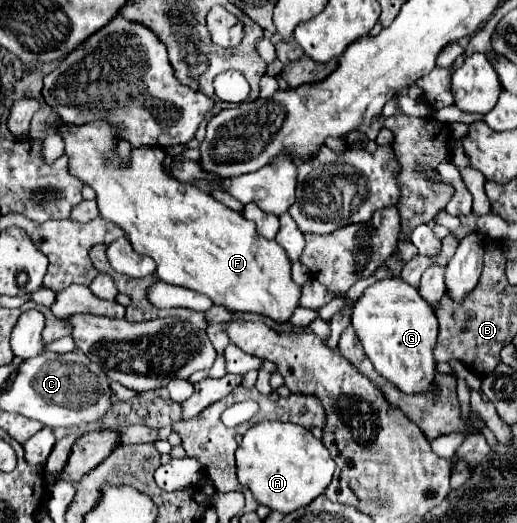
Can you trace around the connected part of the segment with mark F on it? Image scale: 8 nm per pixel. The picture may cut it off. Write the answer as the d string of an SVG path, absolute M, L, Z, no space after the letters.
M87 122L87 124L83 124L83 126L75 126L75 124L71 124L71 126L57 126L57 132L61 134L61 138L63 138L63 142L65 142L65 154L67 154L67 158L69 158L69 174L73 174L73 176L79 178L83 184L87 184L87 186L91 186L91 188L95 190L95 194L97 194L95 200L97 200L101 218L105 218L105 220L113 222L115 226L119 226L119 228L125 232L127 240L131 242L131 246L135 248L137 254L149 256L149 258L153 258L153 260L157 262L157 276L159 276L163 282L167 282L167 284L177 284L177 286L195 290L195 292L199 292L199 294L205 294L205 296L209 296L209 298L213 300L213 304L225 306L225 308L235 310L235 312L259 312L259 314L269 316L269 318L273 318L273 320L277 320L277 322L287 322L287 320L289 320L289 316L293 314L293 310L299 306L299 292L301 292L301 286L297 286L297 284L291 280L291 262L289 262L285 250L283 250L275 240L267 240L267 238L263 238L261 234L257 234L255 222L245 220L239 212L235 212L235 210L231 210L229 206L225 206L223 202L215 200L211 194L207 194L207 192L203 192L203 190L199 190L199 188L195 188L195 186L191 186L191 184L185 184L185 182L175 180L175 178L165 170L165 166L163 166L165 150L161 150L161 148L149 148L149 146L131 148L129 160L123 162L123 160L119 158L119 154L117 154L117 144L119 144L121 136L119 136L119 132L115 130L115 126L111 126L111 124L107 124L107 122Z

